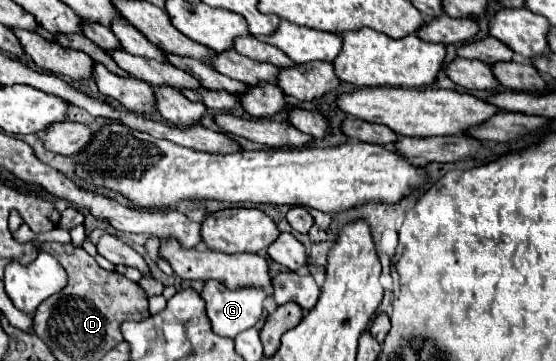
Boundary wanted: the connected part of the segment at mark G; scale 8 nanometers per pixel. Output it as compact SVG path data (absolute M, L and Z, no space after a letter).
M217 280L205 282L201 292L213 332L235 338L239 332L255 326L263 312L267 292L263 288L235 288L229 290Z

